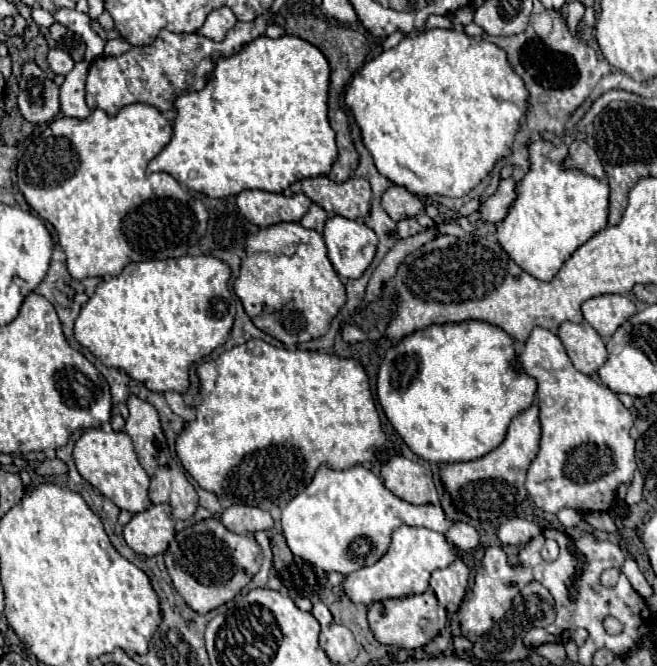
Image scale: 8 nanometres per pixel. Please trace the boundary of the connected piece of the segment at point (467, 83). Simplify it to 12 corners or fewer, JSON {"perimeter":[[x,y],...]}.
{"perimeter":[[427,29],[345,89],[375,167],[463,197],[527,89],[497,45]]}

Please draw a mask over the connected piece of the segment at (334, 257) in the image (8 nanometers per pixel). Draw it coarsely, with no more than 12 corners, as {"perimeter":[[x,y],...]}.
{"perimeter":[[329,217],[323,239],[341,277],[359,279],[377,235],[363,223]]}

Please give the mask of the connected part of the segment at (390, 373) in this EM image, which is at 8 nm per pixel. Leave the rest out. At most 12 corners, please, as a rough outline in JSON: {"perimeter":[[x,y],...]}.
{"perimeter":[[431,325],[385,353],[377,399],[431,463],[473,461],[535,401],[513,339]]}

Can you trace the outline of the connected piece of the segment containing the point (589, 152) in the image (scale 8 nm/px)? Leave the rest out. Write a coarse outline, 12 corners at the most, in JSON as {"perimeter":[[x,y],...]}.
{"perimeter":[[575,139],[569,145],[571,165],[605,179],[595,149]]}

